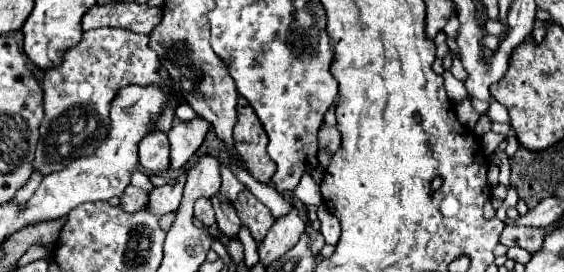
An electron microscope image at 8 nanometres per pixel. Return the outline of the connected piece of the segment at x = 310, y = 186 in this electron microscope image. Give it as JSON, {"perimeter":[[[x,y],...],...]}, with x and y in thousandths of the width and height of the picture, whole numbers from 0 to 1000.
{"perimeter":[[[544,640],[534,654],[534,669],[527,676],[527,691],[523,691],[520,706],[505,706],[505,713],[502,713],[502,728],[505,728],[509,743],[516,743],[516,721],[527,721],[541,757],[544,757],[544,750],[566,757],[566,750],[573,743],[569,706],[566,706],[566,676],[562,676],[551,647],[544,647]]]}

